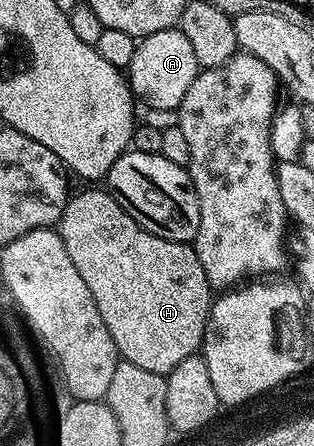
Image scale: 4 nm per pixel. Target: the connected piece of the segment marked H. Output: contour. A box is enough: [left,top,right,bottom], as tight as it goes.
[59,189,211,376]

